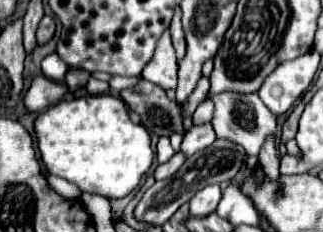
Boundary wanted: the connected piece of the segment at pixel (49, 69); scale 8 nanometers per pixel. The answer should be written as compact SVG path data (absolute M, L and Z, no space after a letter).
M51 53L51 55L47 55L47 57L43 59L41 69L43 69L43 75L47 75L47 79L63 83L65 73L67 73L67 69L69 69L69 67L67 67L67 65L63 65L63 61L59 59L59 55L57 55L57 53Z

